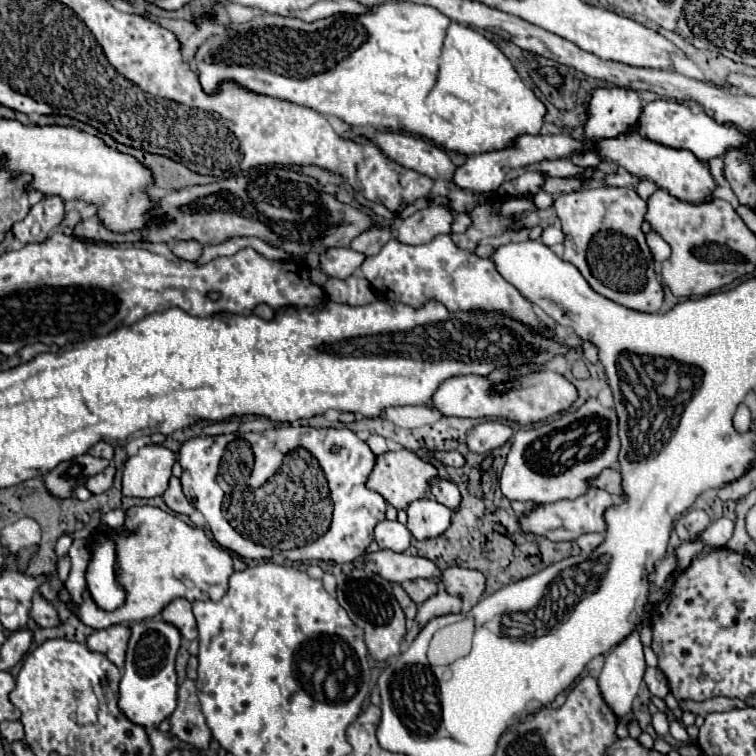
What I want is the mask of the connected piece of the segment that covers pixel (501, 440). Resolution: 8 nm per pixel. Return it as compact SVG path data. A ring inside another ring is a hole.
M491 420L491 422L483 422L479 424L473 434L467 438L467 444L473 452L479 452L479 454L487 454L495 448L501 448L509 438L513 436L513 428L503 424L503 422L497 422L497 420Z

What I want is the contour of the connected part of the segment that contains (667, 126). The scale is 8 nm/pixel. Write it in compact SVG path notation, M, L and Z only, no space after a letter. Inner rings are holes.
M655 100L655 102L645 104L643 116L639 118L639 134L649 140L655 140L659 144L665 144L665 146L687 148L703 162L711 160L713 156L721 156L721 152L725 152L727 148L743 146L743 142L747 142L747 138L749 138L745 132L717 124L705 112L693 114L687 106L683 106L679 102L669 102L669 100Z

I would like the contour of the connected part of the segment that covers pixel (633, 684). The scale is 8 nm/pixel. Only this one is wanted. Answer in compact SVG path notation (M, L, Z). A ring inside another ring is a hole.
M643 623L638 624L635 632L631 632L619 646L615 646L615 650L607 656L599 676L601 694L615 716L625 716L631 710L631 702L643 682L645 660L640 641L643 626Z

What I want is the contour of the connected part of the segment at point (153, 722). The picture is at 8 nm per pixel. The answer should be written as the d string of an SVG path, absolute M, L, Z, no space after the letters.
M161 618L145 620L141 626L131 626L131 640L123 678L119 682L119 708L133 722L143 728L155 728L169 718L177 706L177 674L175 654L181 646L181 634L175 626Z

